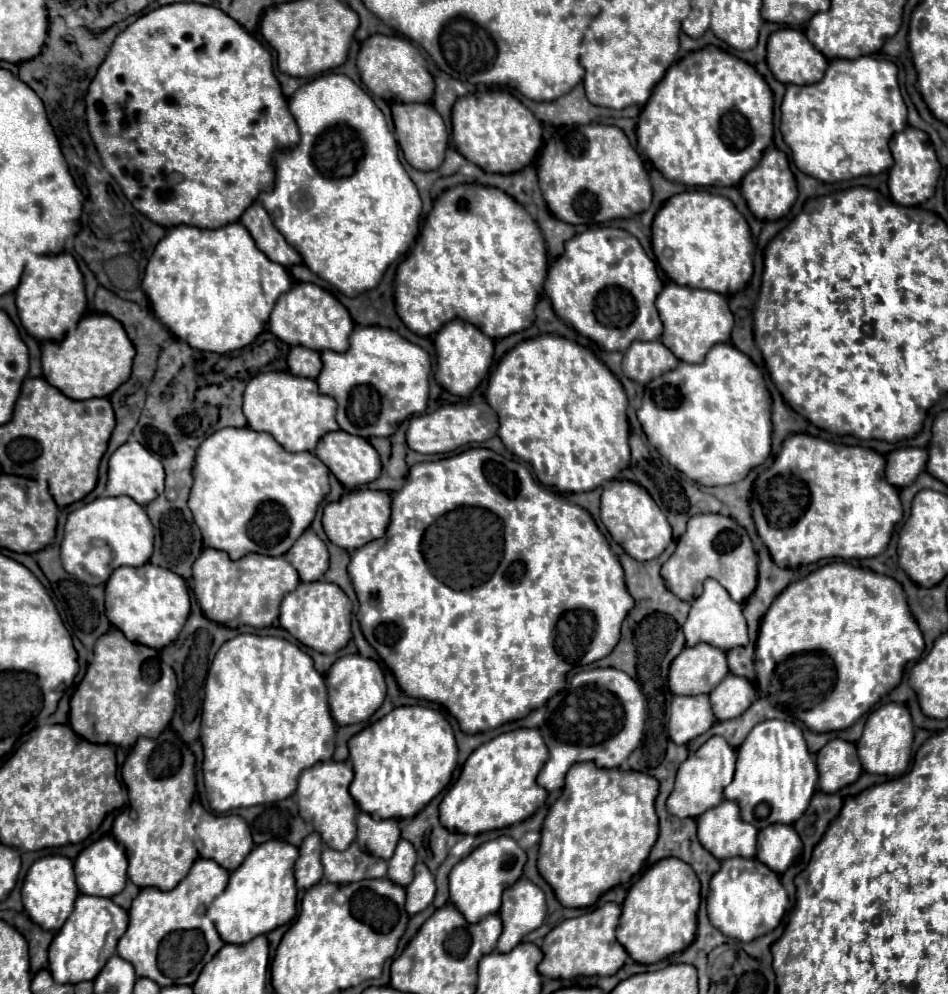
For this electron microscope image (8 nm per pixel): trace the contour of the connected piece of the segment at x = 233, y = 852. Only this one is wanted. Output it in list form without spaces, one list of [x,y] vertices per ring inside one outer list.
[[[204,812],[196,824],[196,850],[200,858],[214,860],[226,870],[236,870],[254,848],[250,828],[240,816],[214,816]]]

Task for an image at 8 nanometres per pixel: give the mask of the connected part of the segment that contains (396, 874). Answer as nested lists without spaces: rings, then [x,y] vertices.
[[[400,840],[394,856],[388,860],[388,878],[398,886],[408,886],[412,882],[416,864],[416,850],[408,840]]]

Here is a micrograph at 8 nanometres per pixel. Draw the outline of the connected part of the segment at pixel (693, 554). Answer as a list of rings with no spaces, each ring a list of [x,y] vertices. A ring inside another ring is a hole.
[[[698,514],[688,520],[688,530],[680,536],[676,552],[664,562],[660,576],[668,590],[686,602],[692,602],[702,594],[706,578],[716,578],[734,602],[744,604],[748,594],[756,588],[758,556],[746,530],[738,522],[720,514]]]

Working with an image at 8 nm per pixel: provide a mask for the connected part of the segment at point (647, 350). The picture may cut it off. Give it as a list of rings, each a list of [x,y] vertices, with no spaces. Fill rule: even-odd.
[[[632,342],[624,352],[622,372],[630,380],[638,384],[648,384],[652,378],[674,370],[678,366],[678,358],[660,342]]]

